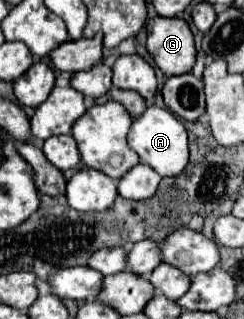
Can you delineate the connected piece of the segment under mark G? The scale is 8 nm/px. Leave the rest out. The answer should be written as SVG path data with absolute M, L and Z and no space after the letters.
M155 17L147 23L147 51L167 75L185 75L195 65L195 43L189 25L181 17Z

